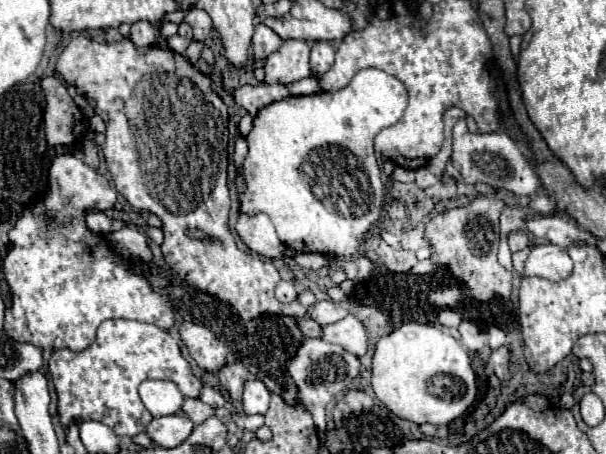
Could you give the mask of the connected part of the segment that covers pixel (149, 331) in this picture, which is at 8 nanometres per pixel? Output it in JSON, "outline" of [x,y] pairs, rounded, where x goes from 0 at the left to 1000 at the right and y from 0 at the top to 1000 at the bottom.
{"outline":[[[173,705],[160,727],[160,749],[140,775],[124,780],[117,771],[91,771],[81,793],[81,819],[97,877],[97,925],[107,943],[120,921],[130,921],[134,930],[160,925],[190,947],[193,960],[223,960],[239,952],[243,934],[249,930],[249,912],[233,890],[226,868],[226,855],[236,837],[279,837],[292,846],[302,877],[325,877],[332,863],[332,837],[318,824],[315,802],[302,789],[292,749],[285,749],[276,727],[266,727],[256,714],[223,705]]]}

